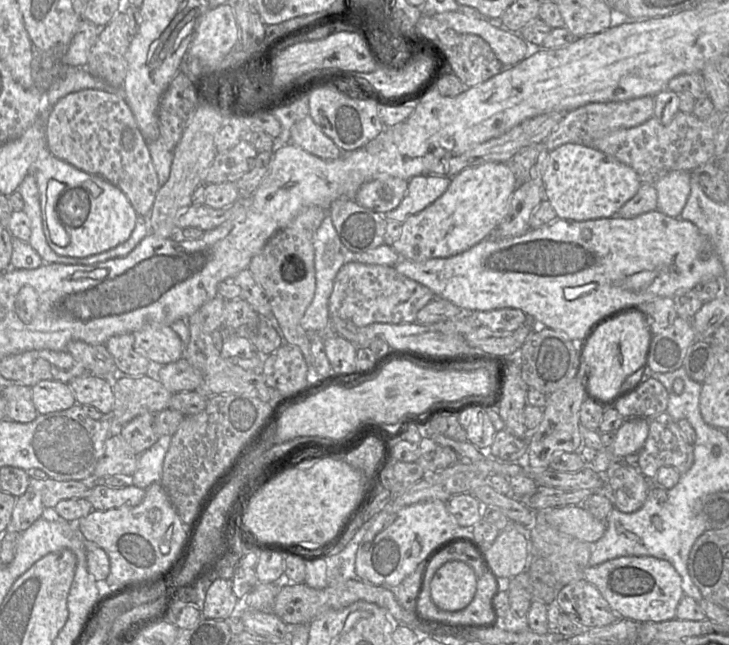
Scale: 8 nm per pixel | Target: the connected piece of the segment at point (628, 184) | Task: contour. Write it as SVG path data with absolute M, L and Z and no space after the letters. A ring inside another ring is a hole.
M566 143L549 152L543 192L558 219L586 221L611 218L638 192L642 181L628 165L593 146Z

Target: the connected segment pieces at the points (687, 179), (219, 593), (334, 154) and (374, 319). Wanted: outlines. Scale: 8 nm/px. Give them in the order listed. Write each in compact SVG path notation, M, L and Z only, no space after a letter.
M671 171L660 178L654 186L658 194L657 210L678 218L691 191L691 172Z
M216 579L206 593L204 619L232 620L241 607L241 601L232 591L232 580Z
M309 114L292 125L290 142L325 160L334 160L341 155L341 150L322 132Z
M349 262L335 277L328 310L330 319L350 320L358 328L373 323L413 323L418 311L434 298L428 287L400 274L394 266Z

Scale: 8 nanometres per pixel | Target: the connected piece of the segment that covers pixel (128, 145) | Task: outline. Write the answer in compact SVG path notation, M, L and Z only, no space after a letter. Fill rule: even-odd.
M121 88L119 92L105 92L102 90L97 89L84 89L78 92L70 93L65 97L61 98L51 109L48 119L46 121L46 141L47 146L50 153L57 159L62 160L80 171L85 173L101 176L105 180L107 180L112 185L119 188L127 197L130 204L136 211L137 215L140 217L147 217L152 209L154 199L156 196L157 191L159 190L160 186L158 183L158 177L156 171L154 169L150 153L147 147L147 143L144 140L137 124L135 118L128 107L127 103L125 102L123 96L121 95Z

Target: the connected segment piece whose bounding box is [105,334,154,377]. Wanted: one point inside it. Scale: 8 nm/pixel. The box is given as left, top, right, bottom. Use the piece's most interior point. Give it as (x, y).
(129, 362)

